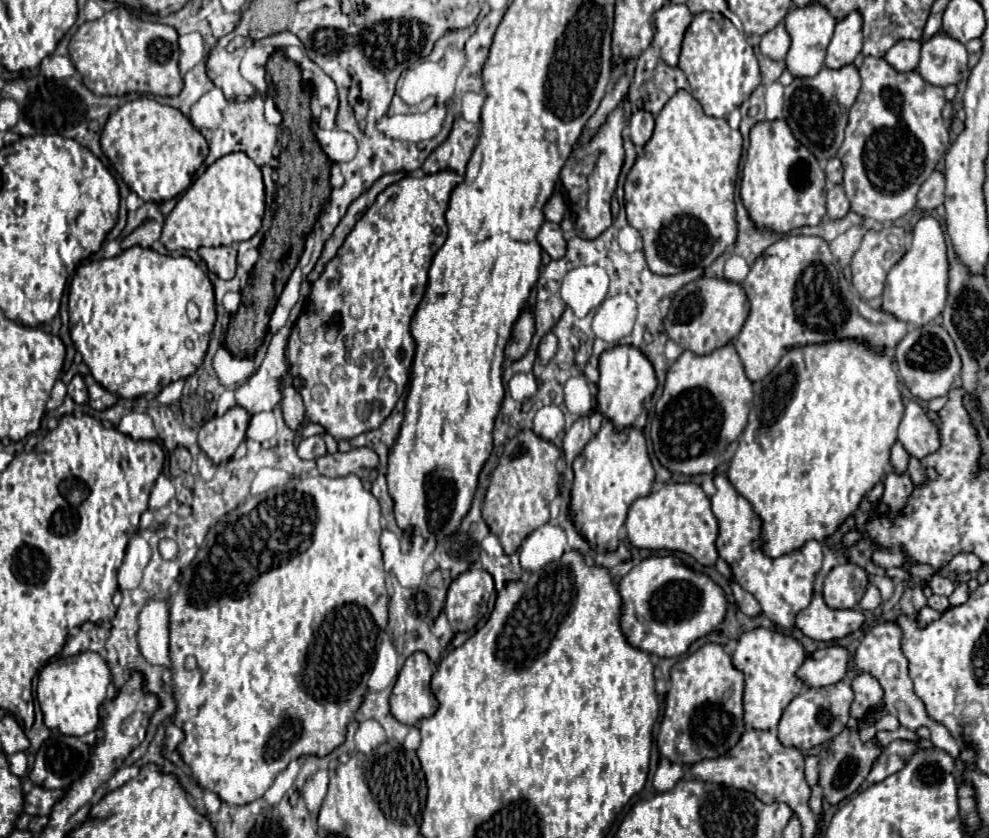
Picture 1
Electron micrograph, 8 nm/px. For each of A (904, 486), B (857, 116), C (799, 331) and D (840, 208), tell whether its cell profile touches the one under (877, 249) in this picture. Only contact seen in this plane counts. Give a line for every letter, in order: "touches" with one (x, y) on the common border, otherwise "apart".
A: apart
B: touches (888, 224)
C: touches (858, 293)
D: apart

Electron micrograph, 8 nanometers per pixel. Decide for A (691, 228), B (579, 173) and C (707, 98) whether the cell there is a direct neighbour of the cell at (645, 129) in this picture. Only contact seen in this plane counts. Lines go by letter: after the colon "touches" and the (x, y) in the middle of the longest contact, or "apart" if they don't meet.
A: touches (650, 136)
B: touches (628, 121)
C: apart

